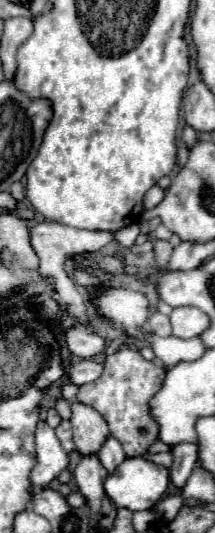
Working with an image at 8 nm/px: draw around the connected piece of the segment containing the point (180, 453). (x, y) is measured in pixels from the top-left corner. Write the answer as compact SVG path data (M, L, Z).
M178 443L176 447L172 447L172 453L174 463L170 467L170 481L176 487L184 487L198 461L198 447L194 443Z

